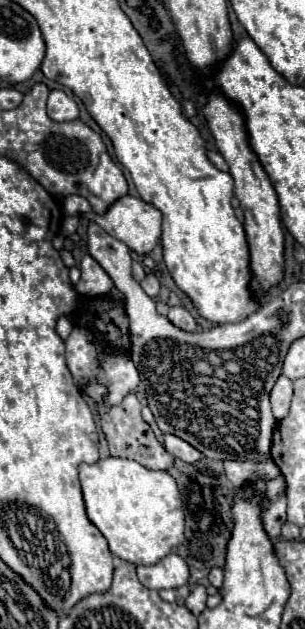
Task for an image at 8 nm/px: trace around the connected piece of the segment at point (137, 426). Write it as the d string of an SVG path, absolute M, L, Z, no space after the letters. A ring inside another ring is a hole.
M129 394L121 404L109 408L101 416L101 428L105 432L111 456L135 460L135 462L143 464L149 470L169 470L175 462L175 458L169 452L165 452L163 444L155 438L151 426L141 418L141 402L137 400L135 394Z

